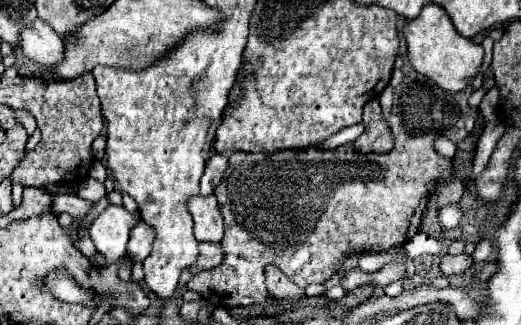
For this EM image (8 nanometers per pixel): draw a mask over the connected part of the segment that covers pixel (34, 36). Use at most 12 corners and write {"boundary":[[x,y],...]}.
{"boundary":[[38,18],[22,30],[16,50],[52,72],[66,48]]}

